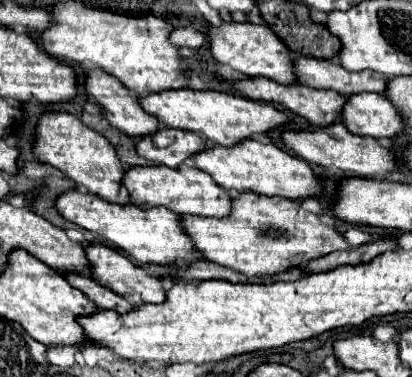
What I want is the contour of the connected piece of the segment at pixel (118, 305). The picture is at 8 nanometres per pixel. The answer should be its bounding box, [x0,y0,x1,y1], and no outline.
[66,274,136,314]

